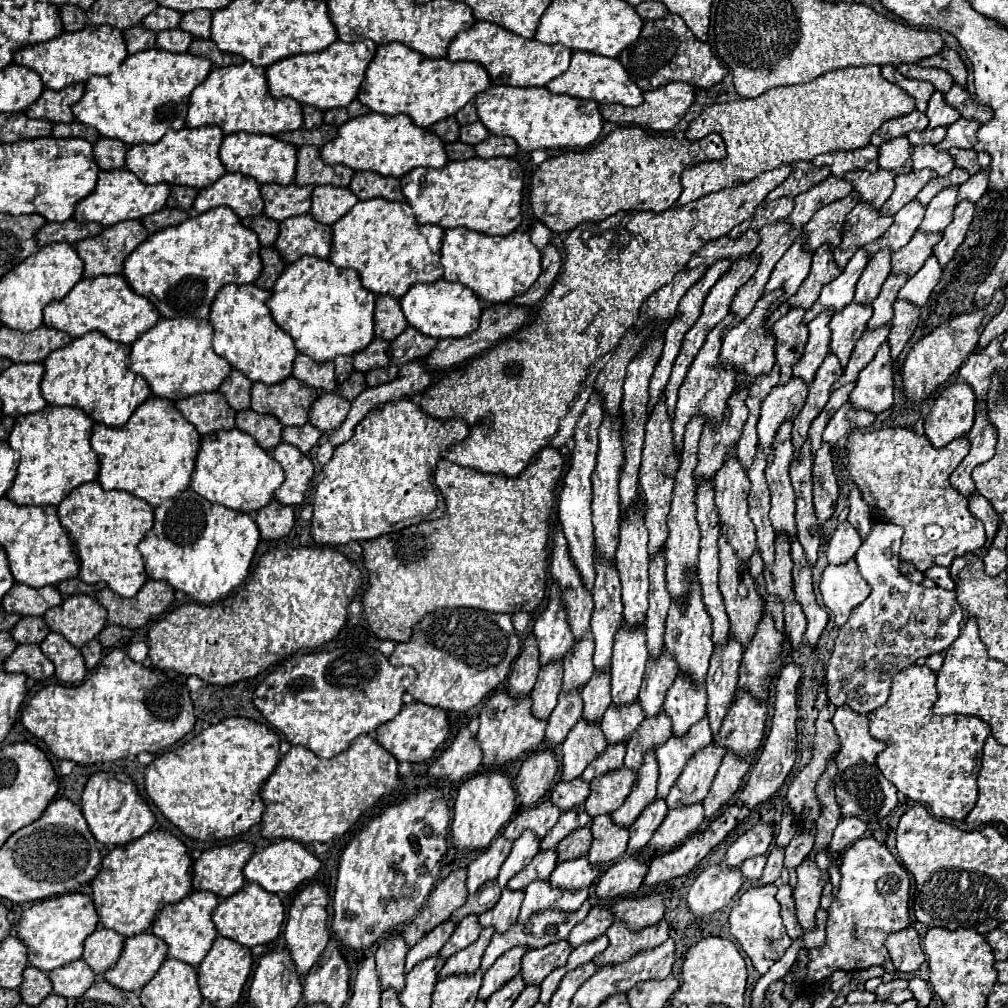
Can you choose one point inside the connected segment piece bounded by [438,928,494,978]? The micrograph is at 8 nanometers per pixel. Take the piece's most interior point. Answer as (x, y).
(468, 959)

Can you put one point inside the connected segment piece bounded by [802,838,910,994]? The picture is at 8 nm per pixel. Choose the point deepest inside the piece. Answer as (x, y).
(872, 901)

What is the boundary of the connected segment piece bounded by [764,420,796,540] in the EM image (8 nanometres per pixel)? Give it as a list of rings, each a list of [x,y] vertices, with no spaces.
[[[792,420],[782,422],[778,428],[778,438],[774,438],[774,458],[768,460],[768,466],[764,470],[770,494],[772,494],[772,510],[770,510],[770,522],[776,530],[786,530],[786,534],[796,538],[794,530],[794,490],[788,478],[790,460],[794,454],[792,446]]]

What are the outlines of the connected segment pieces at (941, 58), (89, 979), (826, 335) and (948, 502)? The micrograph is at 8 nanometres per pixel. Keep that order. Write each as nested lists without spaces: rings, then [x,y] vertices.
[[[942,48],[938,52],[938,56],[930,56],[930,58],[922,58],[922,62],[918,62],[920,66],[926,66],[926,68],[942,68],[946,72],[952,74],[954,82],[966,86],[966,66],[964,62],[960,60],[958,52],[956,50],[950,50],[950,48]]]
[[[74,960],[66,966],[60,966],[48,972],[52,988],[58,996],[64,998],[78,998],[94,984],[94,972],[84,960]]]
[[[822,314],[818,318],[814,318],[814,322],[808,324],[810,328],[810,338],[806,342],[806,350],[804,350],[804,356],[802,360],[794,366],[794,376],[800,376],[804,382],[812,382],[814,380],[814,374],[818,370],[818,366],[822,364],[822,360],[826,358],[826,354],[830,352],[830,318],[832,314]]]
[[[882,428],[878,432],[856,430],[846,440],[846,468],[852,482],[870,506],[874,520],[892,522],[904,528],[900,560],[914,564],[920,572],[934,564],[950,566],[952,558],[984,548],[984,524],[970,514],[968,500],[952,490],[948,482],[966,454],[966,436],[952,440],[944,448],[934,448],[926,436],[916,436],[906,428]]]

